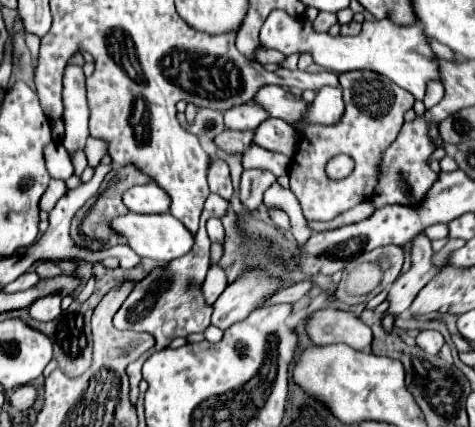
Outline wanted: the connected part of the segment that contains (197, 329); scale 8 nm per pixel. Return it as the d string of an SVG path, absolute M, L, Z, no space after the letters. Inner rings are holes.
M208 195L200 216L199 229L194 236L195 240L198 240L198 236L200 236L200 247L194 247L188 257L172 261L168 267L158 267L158 269L150 271L150 275L146 275L142 281L136 283L130 297L124 301L124 305L114 315L116 329L132 329L134 327L134 331L146 331L146 333L152 333L156 337L156 345L150 349L150 353L144 353L138 361L130 363L126 369L130 383L132 383L132 403L136 403L136 397L138 397L138 383L142 379L142 375L140 375L142 363L154 353L154 349L168 347L174 337L186 337L190 333L202 333L210 325L210 317L212 317L214 307L208 305L204 295L202 295L202 283L204 283L206 271L210 267L210 255L208 255L210 241L206 235L206 221L210 217L224 217L228 207L230 207L230 203L226 199L222 199L220 195ZM170 319L176 321L172 337L164 335L164 323Z

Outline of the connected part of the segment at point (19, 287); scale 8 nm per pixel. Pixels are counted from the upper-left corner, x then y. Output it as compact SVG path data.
M26 273L26 275L20 275L16 281L12 281L12 283L4 285L4 287L2 287L2 291L6 291L6 293L24 291L24 289L30 289L30 287L34 287L38 281L40 281L38 273Z

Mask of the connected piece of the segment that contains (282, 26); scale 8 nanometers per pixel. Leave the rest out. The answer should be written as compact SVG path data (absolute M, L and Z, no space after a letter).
M276 9L268 15L268 19L262 25L260 31L260 43L266 49L278 49L284 55L292 53L312 53L314 63L334 71L334 73L346 73L346 71L374 71L402 89L410 91L418 99L424 97L426 85L430 81L442 81L440 69L438 69L438 57L430 47L430 37L424 33L420 23L414 25L394 25L392 21L366 21L362 31L356 37L332 37L328 33L314 33L310 21L296 21L288 13Z

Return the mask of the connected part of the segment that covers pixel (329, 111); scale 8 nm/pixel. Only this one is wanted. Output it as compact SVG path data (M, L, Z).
M328 87L316 93L316 99L310 103L308 113L302 117L304 123L318 123L318 125L332 125L338 123L344 115L344 99L342 89Z

